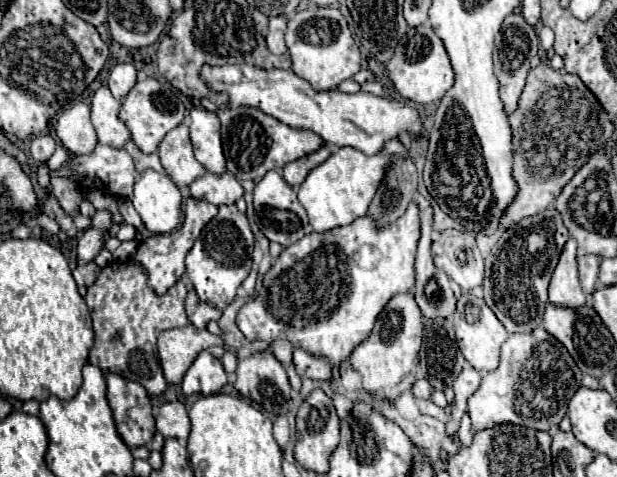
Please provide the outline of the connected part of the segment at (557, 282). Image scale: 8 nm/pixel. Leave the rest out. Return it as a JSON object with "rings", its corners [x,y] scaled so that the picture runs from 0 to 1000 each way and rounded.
{"rings":[[[919,501],[906,551],[890,597],[890,631],[900,639],[925,639],[929,648],[948,639],[948,614],[935,581],[935,505]]]}

